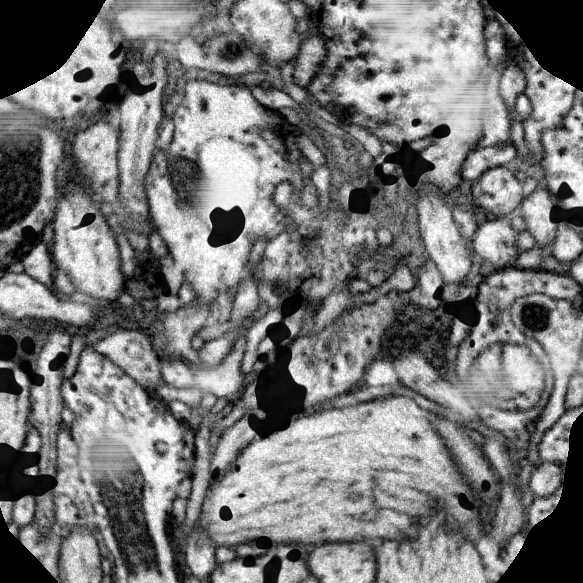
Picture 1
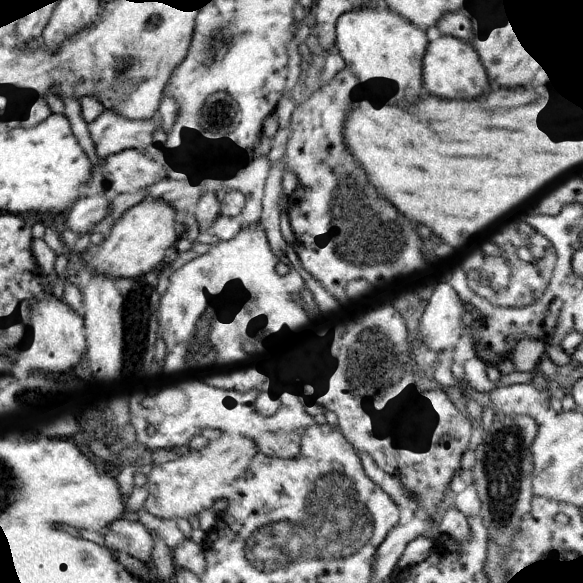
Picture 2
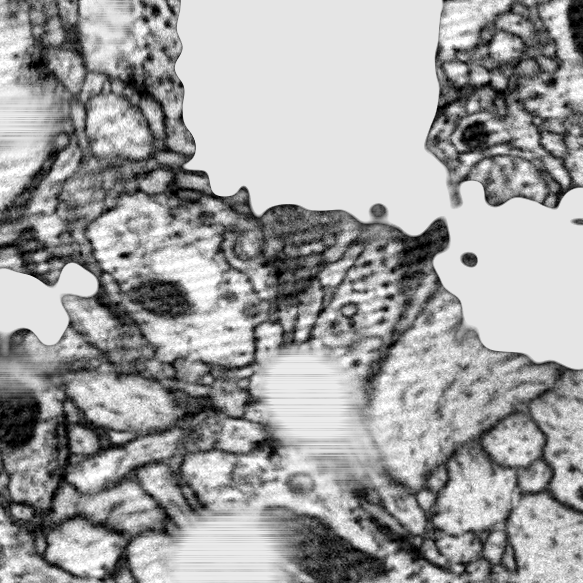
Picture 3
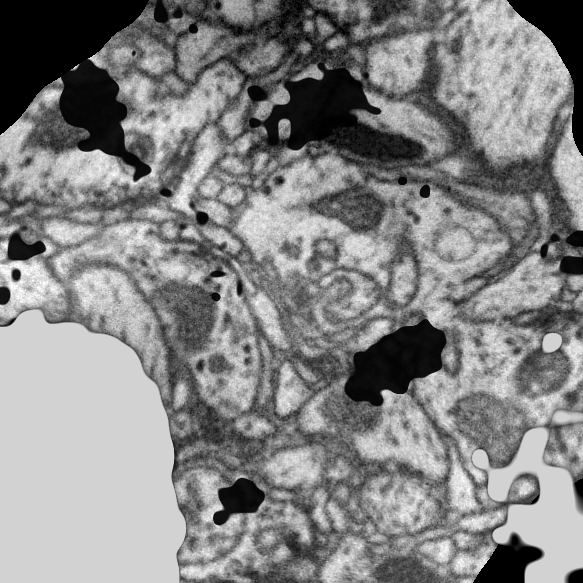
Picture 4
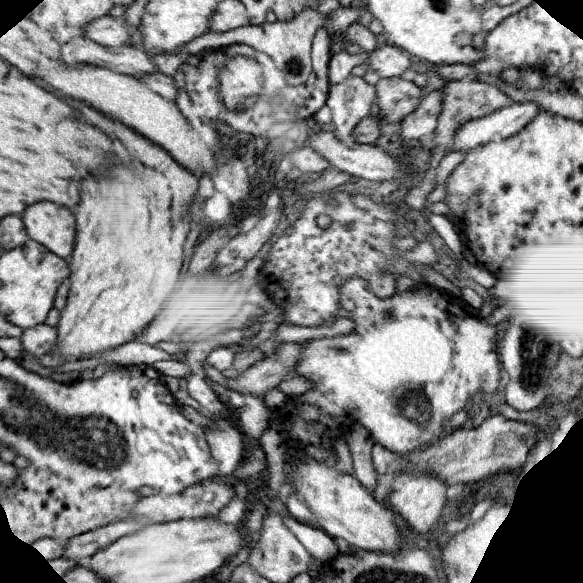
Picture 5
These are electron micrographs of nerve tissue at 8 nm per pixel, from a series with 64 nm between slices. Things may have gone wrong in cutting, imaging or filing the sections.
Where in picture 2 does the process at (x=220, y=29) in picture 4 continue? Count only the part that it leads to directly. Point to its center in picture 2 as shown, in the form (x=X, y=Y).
(x=110, y=133)

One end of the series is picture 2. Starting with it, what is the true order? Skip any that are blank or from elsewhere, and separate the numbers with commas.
2, 4, 3, 1, 5

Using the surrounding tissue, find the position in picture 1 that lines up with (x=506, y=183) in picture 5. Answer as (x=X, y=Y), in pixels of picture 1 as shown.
(x=422, y=86)

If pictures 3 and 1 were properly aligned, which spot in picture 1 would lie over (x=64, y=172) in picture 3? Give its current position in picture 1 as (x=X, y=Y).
(x=201, y=20)

